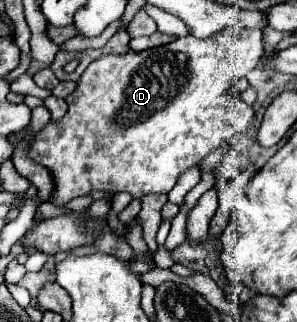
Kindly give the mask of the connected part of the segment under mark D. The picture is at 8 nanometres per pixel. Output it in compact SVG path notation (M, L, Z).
M228 26L226 30L218 32L218 34L212 34L210 38L194 38L192 34L184 36L184 38L176 38L174 42L170 44L164 44L164 46L158 46L158 48L150 48L150 50L144 50L144 52L126 52L122 56L104 56L104 58L98 58L94 60L86 70L84 74L80 76L78 80L78 88L66 98L68 102L68 112L64 114L62 120L58 122L48 122L42 132L36 136L32 148L30 148L30 156L40 162L42 166L46 166L52 174L54 174L54 182L56 182L56 190L52 194L52 202L54 204L66 204L70 202L72 198L76 196L86 196L90 194L92 190L114 190L114 192L128 192L132 194L134 198L142 198L146 194L168 194L174 184L178 182L178 176L190 168L196 168L200 166L200 162L210 154L214 152L220 144L228 142L230 138L234 138L236 134L244 132L254 116L254 110L252 106L244 104L238 96L232 94L232 86L234 82L240 78L240 76L246 76L256 64L258 60L262 58L264 54L264 46L262 46L262 30L248 30L248 28L232 28Z

